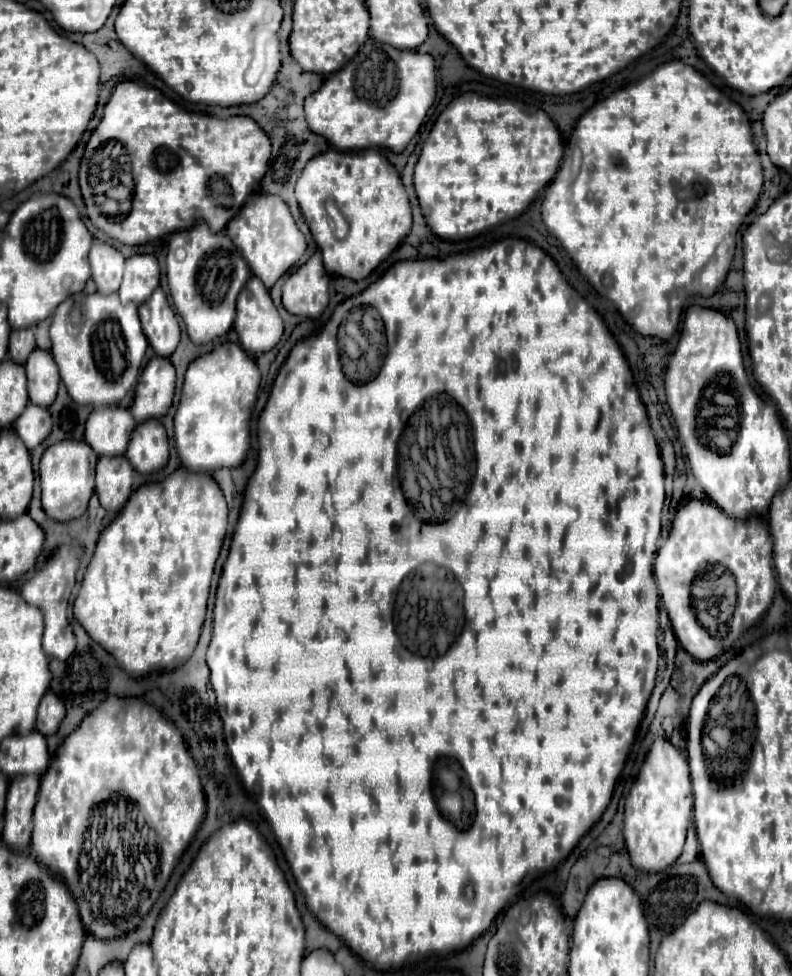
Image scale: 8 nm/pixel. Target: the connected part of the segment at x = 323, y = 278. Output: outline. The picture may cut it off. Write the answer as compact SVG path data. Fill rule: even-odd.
M316 250L306 264L296 268L282 286L282 302L290 314L316 318L328 304L330 274L322 264L322 254Z

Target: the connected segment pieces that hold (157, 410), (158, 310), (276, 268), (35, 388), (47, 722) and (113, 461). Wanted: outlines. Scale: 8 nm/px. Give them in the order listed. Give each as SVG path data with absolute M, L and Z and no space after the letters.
M150 358L144 366L132 400L132 416L136 422L148 418L162 418L174 398L176 390L176 368L170 358Z
M162 288L154 290L154 294L138 308L138 312L142 330L154 352L158 356L170 356L180 340L180 324Z
M256 194L246 200L246 206L228 222L228 236L236 244L238 252L242 252L254 276L258 276L266 288L272 288L274 282L294 266L306 250L306 240L300 228L296 226L290 208L282 198L274 194Z
M36 348L34 354L26 360L26 376L28 376L28 396L30 402L40 406L50 406L58 392L58 366L48 350Z
M46 692L42 696L42 702L38 706L38 716L36 716L36 728L48 736L48 734L54 734L58 724L62 722L66 714L66 708L62 704L62 700L54 694L54 692Z
M98 458L96 494L106 510L118 512L132 492L134 468L122 458Z

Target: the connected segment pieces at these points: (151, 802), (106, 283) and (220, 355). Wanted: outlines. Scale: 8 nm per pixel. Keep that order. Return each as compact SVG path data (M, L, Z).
M106 698L84 716L78 728L58 746L56 758L50 762L50 770L42 774L38 802L34 808L32 850L42 866L66 882L78 902L86 930L98 938L114 938L130 932L142 922L154 904L146 902L146 906L138 906L130 918L118 918L118 922L114 922L114 918L94 914L94 910L90 910L90 902L82 898L82 886L78 886L78 854L82 850L82 834L90 824L90 810L102 800L108 800L114 792L120 792L128 800L136 802L146 818L146 824L156 834L158 872L150 892L158 898L176 862L202 824L206 802L196 762L188 754L180 730L166 720L156 706L144 704L136 698Z
M94 240L90 248L90 268L92 268L92 280L98 286L98 292L112 294L118 290L122 280L124 256L114 246Z
M224 342L188 364L180 404L174 416L174 440L182 466L216 470L240 466L250 448L250 410L256 402L260 370L236 342Z

